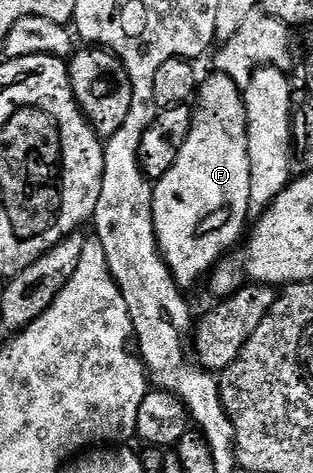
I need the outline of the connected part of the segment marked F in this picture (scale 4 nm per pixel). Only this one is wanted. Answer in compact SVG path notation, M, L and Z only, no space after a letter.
M213 72L211 76L199 82L194 98L192 130L186 143L182 143L182 151L178 151L174 167L170 167L170 171L166 171L166 175L155 182L152 190L154 231L160 256L172 270L172 277L177 285L184 291L211 274L225 254L235 247L236 240L245 236L246 226L250 221L250 161L247 159L244 95L241 86L232 82L225 73Z

